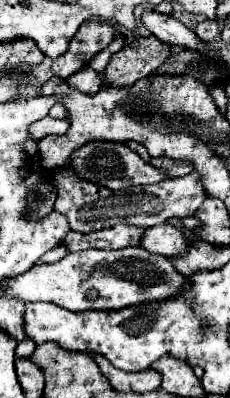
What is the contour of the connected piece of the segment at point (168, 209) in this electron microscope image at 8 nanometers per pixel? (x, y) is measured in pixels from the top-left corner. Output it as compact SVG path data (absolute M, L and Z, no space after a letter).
M58 169L54 173L58 199L54 209L66 215L70 229L78 233L98 231L104 227L112 227L116 223L130 223L136 227L154 227L166 223L172 217L192 217L194 211L204 203L204 189L200 189L200 181L196 177L184 175L178 179L164 179L158 185L146 187L130 187L124 191L110 191L100 185L92 185L88 181L76 181L68 169Z

